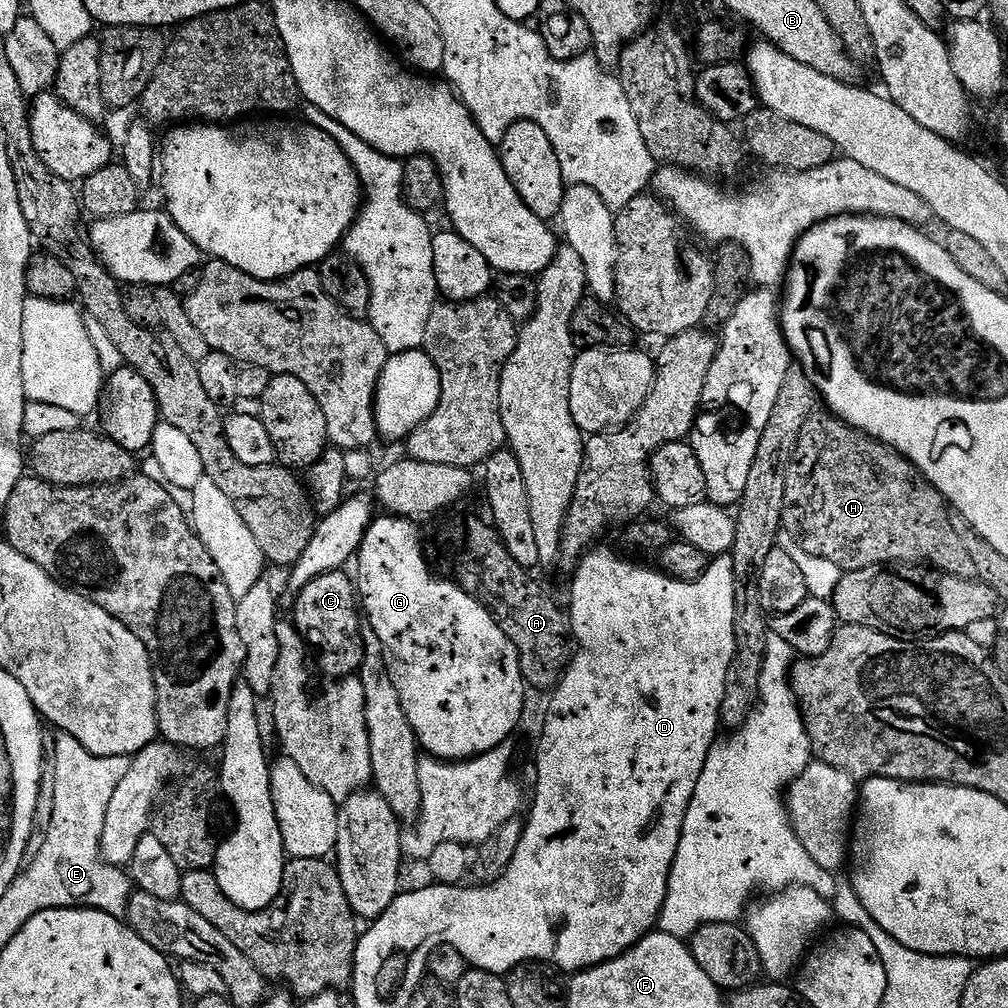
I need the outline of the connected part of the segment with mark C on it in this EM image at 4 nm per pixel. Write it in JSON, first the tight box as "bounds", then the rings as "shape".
{"bounds":[294,570,364,678],"shape":[[[341,570],[322,574],[294,596],[296,630],[310,649],[311,655],[320,659],[319,671],[328,678],[355,677],[364,664],[362,605],[358,599],[358,585],[346,573],[347,571]]]}

